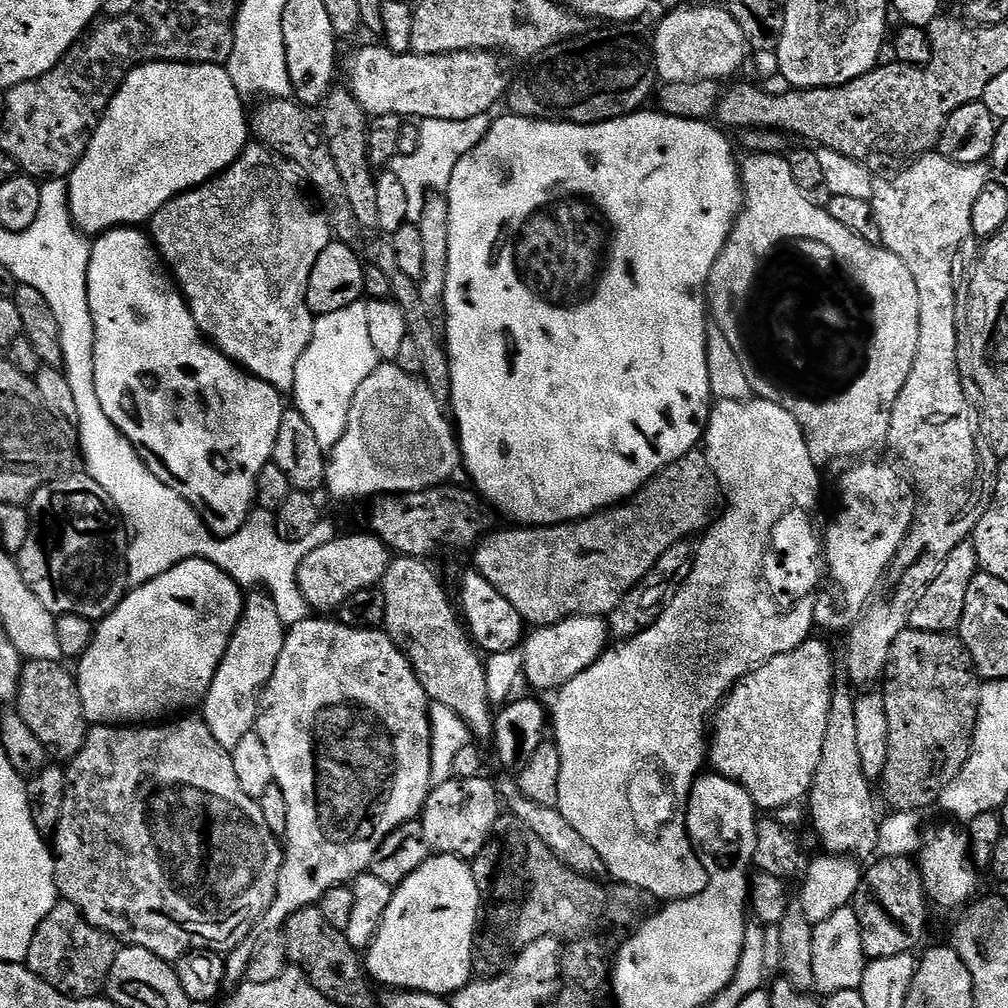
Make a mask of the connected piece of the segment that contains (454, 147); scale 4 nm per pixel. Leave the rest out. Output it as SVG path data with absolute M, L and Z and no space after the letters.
M483 112L465 120L426 119L419 121L421 137L414 154L397 155L388 163L388 171L397 175L410 202L409 223L419 223L425 198L431 192L445 191L454 174L454 166L476 145L477 139L489 132L493 115Z

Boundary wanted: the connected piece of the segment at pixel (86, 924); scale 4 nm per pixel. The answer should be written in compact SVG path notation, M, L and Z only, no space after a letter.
M61 899L54 910L50 910L46 918L42 918L30 942L26 967L35 976L54 986L54 990L58 990L63 996L85 1000L104 992L104 984L108 980L110 966L114 966L117 951L118 941L115 936L95 928L78 910L78 906Z

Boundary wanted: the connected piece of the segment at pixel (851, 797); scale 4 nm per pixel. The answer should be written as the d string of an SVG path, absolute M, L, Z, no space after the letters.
M837 683L832 690L826 742L822 742L822 759L806 797L806 812L809 817L812 815L812 828L820 835L827 853L862 859L875 853L880 820L876 816L876 800L872 797L873 781L863 773L858 754L857 724L854 722L857 697L852 694L853 689L844 684Z

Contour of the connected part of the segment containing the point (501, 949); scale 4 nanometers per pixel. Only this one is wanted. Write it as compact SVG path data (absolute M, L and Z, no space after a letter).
M511 814L501 815L484 849L471 861L474 882L480 891L480 913L476 919L474 968L481 977L507 972L530 942L543 936L564 938L567 932L588 934L604 920L612 904L616 924L635 926L651 913L653 897L616 892L611 896L595 879L570 870L548 849L546 842Z

